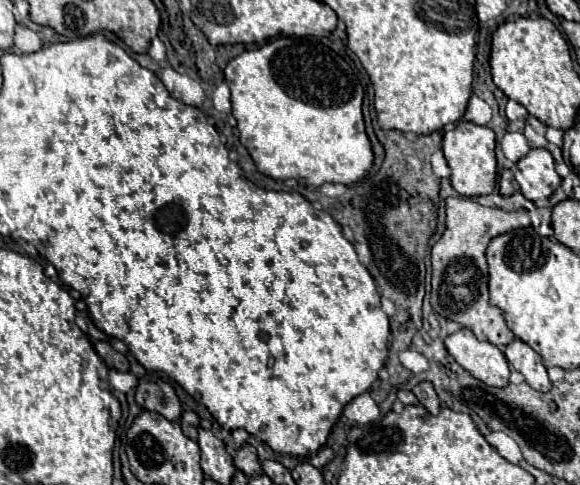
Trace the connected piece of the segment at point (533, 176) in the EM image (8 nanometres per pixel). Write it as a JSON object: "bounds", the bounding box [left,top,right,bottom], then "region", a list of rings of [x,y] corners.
{"bounds":[515,148,561,202],"region":[[[531,148],[529,154],[515,164],[515,180],[519,182],[521,194],[531,202],[549,198],[561,184],[553,156],[545,148]]]}

